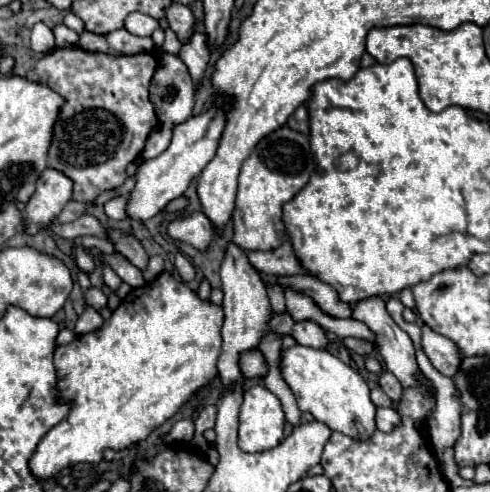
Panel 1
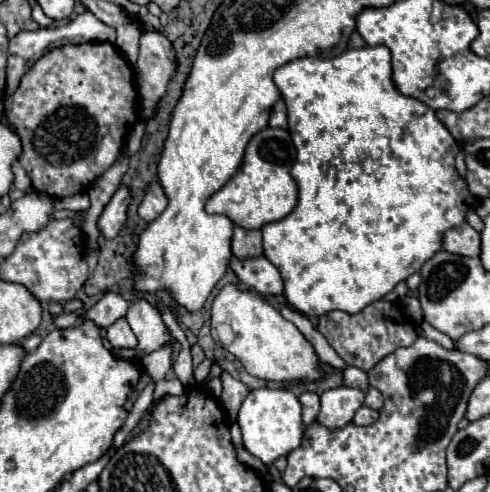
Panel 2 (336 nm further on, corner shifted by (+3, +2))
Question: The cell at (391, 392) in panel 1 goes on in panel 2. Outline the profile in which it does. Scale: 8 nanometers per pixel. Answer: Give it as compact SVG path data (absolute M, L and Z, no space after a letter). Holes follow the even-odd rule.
M345 367L343 379L345 379L347 387L355 387L355 389L361 389L361 391L369 389L367 373L363 369L359 369L359 367Z

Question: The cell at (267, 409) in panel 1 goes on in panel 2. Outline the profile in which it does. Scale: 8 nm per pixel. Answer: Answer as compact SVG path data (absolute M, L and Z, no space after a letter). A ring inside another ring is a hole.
M261 387L249 391L239 409L237 423L243 435L243 447L265 465L271 465L277 457L289 455L293 449L297 449L305 431L301 423L301 403L289 389Z

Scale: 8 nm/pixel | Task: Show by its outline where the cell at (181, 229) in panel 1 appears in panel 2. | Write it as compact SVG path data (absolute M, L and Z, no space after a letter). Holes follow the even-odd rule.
M151 183L151 187L147 189L147 195L143 199L143 203L139 205L139 215L147 223L151 223L151 221L155 221L163 213L165 207L167 207L167 197L163 193L163 187L159 183Z

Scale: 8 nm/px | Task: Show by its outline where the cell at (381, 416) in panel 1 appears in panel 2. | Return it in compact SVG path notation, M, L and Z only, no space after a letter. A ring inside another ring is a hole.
M363 405L363 407L357 409L357 413L355 413L355 417L353 417L353 423L355 423L355 425L371 425L371 423L377 421L377 417L379 417L379 411L369 409L369 407Z

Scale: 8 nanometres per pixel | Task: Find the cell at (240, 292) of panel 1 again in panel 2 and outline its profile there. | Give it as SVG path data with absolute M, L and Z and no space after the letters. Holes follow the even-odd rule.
M337 387L329 389L321 395L321 411L317 415L317 423L327 427L329 431L343 429L355 415L355 411L363 405L365 393L361 389Z

